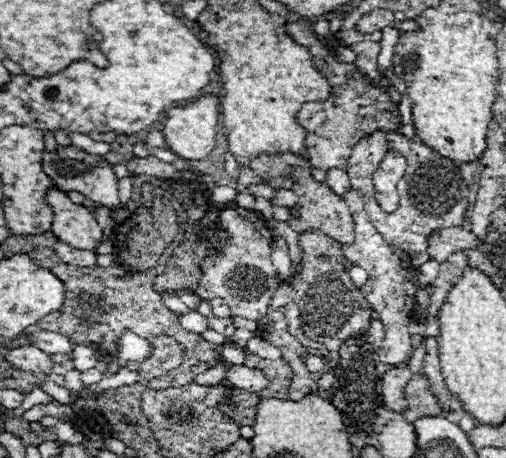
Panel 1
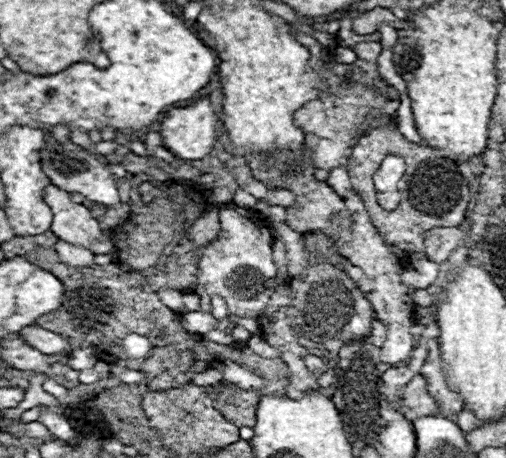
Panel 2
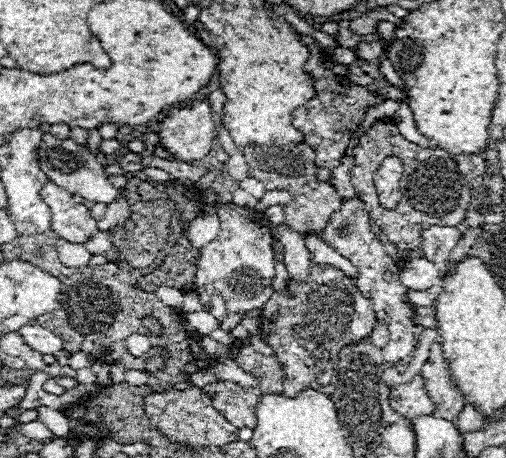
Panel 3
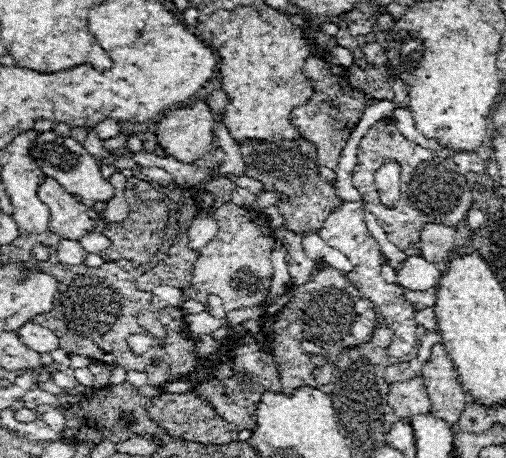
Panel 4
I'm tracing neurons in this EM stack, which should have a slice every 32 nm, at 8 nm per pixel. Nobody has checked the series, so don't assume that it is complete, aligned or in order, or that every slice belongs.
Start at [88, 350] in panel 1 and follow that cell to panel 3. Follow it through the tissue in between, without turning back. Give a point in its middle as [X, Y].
[78, 360]

